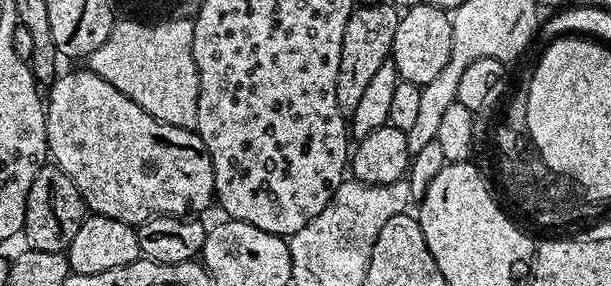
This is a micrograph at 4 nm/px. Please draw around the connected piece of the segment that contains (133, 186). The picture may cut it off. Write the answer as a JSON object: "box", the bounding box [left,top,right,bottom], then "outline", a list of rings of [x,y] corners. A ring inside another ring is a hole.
{"box":[44,69,215,225],"outline":[[[83,69],[61,75],[49,84],[50,95],[48,91],[44,103],[48,155],[61,171],[72,177],[93,214],[137,225],[154,215],[194,217],[199,214],[197,211],[215,202],[212,157],[208,157],[208,149],[197,130],[189,131],[153,119],[136,101],[94,71]]]}

